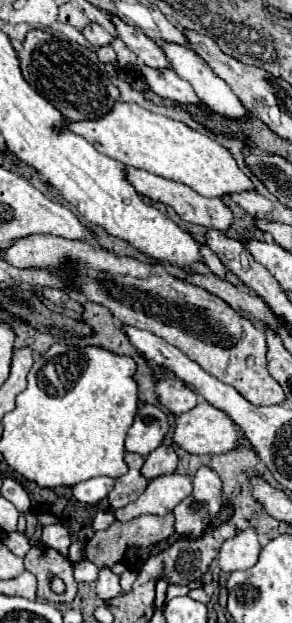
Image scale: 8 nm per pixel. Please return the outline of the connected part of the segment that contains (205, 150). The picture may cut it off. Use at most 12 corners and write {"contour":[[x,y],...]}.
{"contour":[[116,101],[68,129],[102,155],[204,197],[252,189],[180,121]]}

